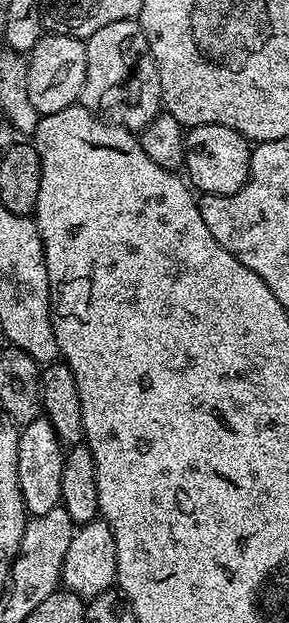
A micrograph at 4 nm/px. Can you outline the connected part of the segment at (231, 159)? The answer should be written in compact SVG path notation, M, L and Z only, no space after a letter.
M200 124L189 128L185 133L183 172L188 183L198 193L207 196L235 194L249 180L252 157L253 148L250 140L243 134L239 134L239 130L231 130L231 126Z

